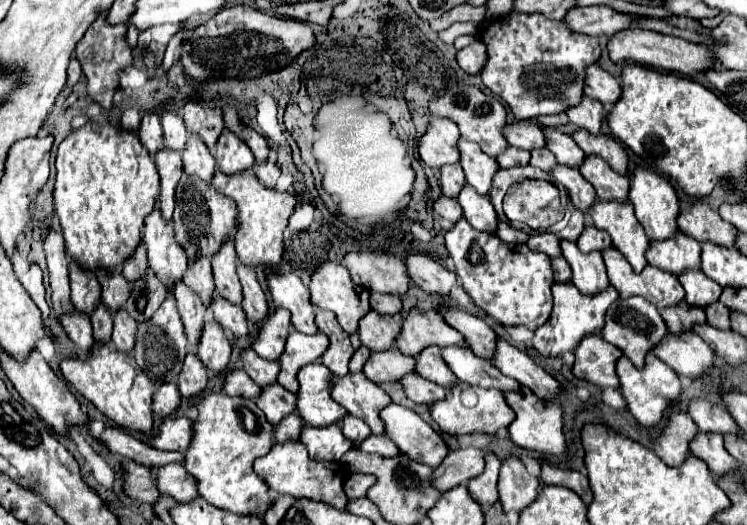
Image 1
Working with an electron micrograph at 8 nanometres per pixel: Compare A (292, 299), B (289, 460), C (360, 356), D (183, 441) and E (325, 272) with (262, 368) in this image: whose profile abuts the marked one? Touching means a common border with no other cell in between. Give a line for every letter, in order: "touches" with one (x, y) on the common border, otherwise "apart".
A: apart
B: apart
C: apart
D: apart
E: apart

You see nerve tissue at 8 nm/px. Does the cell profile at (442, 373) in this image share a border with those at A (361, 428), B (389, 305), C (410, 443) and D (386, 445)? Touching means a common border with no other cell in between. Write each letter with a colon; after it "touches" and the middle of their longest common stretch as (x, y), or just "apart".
A: apart
B: apart
C: apart
D: apart

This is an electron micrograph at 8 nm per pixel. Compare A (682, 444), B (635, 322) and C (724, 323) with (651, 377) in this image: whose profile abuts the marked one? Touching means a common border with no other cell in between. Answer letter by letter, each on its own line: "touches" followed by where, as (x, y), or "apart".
A: touches (667, 415)
B: touches (635, 365)
C: apart

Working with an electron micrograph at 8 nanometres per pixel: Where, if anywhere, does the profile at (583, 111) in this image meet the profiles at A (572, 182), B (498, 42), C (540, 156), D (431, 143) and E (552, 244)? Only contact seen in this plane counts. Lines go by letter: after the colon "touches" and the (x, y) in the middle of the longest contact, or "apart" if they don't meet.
A: apart
B: touches (574, 105)
C: apart
D: apart
E: apart

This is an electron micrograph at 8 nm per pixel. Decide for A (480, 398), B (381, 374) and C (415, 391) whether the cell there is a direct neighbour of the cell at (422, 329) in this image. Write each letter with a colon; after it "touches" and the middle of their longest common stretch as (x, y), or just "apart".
A: apart
B: touches (405, 353)
C: apart

